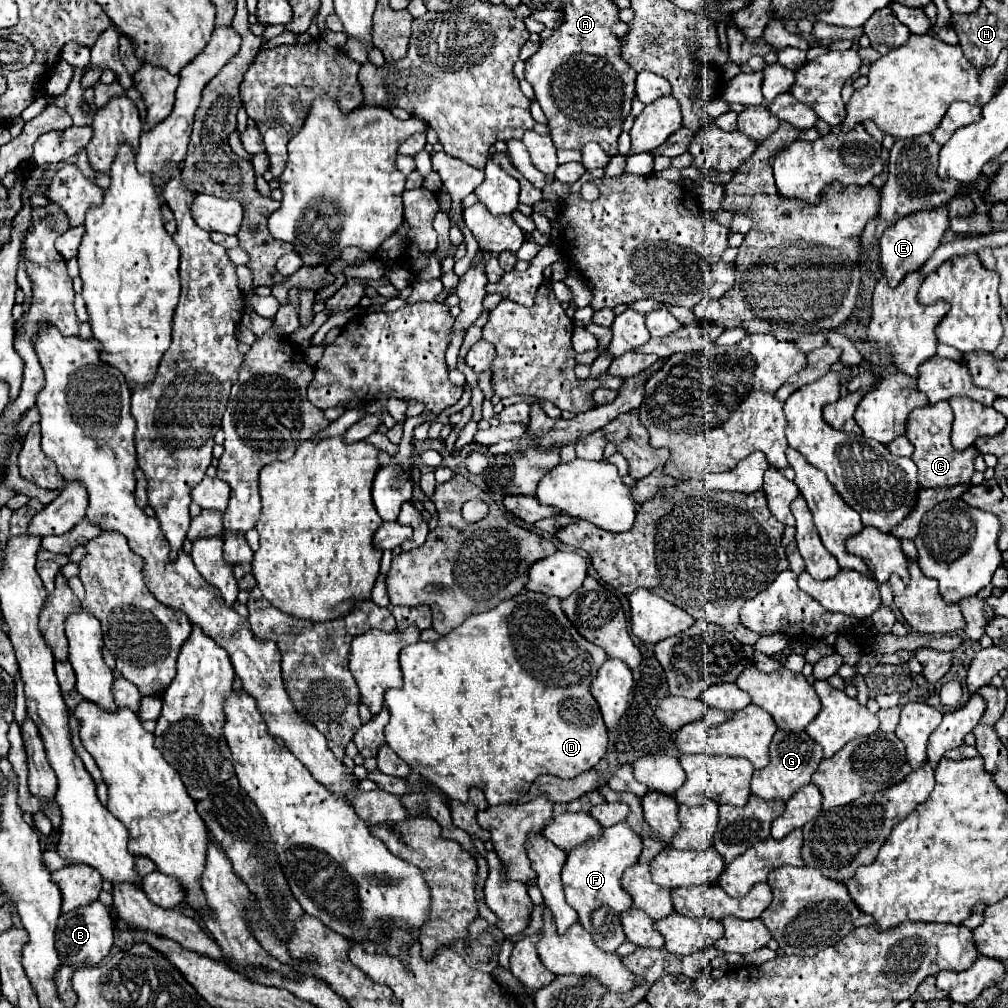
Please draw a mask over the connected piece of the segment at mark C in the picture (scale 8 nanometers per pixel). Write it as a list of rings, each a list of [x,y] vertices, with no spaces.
[[[939,401],[935,405],[925,405],[921,409],[911,411],[907,419],[907,429],[905,437],[911,441],[915,447],[913,451],[913,461],[919,467],[919,487],[953,487],[953,485],[969,485],[971,475],[975,473],[973,461],[979,455],[975,447],[957,451],[951,445],[951,421],[953,421],[953,411],[947,401]]]

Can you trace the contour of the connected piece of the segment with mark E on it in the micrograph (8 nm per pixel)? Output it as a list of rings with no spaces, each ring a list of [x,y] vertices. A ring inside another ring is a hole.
[[[943,205],[931,211],[915,211],[883,231],[883,237],[879,241],[879,265],[889,287],[897,287],[907,273],[917,271],[931,257],[931,253],[939,247],[939,241],[947,227],[949,227],[949,217]]]

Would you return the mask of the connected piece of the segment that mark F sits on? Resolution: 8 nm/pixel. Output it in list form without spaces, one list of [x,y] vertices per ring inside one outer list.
[[[623,821],[615,827],[605,829],[601,839],[569,851],[567,861],[563,865],[561,881],[565,889],[565,899],[577,911],[583,929],[591,933],[595,945],[603,951],[617,951],[617,947],[625,941],[619,917],[623,911],[633,907],[633,899],[623,891],[619,879],[625,873],[625,869],[639,859],[639,855],[641,839]]]

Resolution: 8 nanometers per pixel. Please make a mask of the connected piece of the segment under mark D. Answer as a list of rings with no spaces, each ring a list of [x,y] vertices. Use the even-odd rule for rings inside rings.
[[[521,591],[515,599],[509,599],[509,603],[499,603],[499,607],[495,607],[491,611],[475,613],[475,615],[467,617],[465,623],[459,625],[449,635],[443,635],[433,643],[415,643],[401,651],[399,661],[401,661],[405,685],[403,685],[403,689],[391,689],[385,695],[385,705],[391,713],[391,721],[385,727],[385,739],[387,739],[387,745],[403,761],[407,761],[413,771],[419,771],[429,783],[439,787],[449,799],[467,803],[469,789],[477,787],[485,793],[485,799],[489,805],[511,803],[511,801],[517,801],[519,797],[523,797],[529,791],[531,783],[539,775],[557,775],[559,779],[573,779],[573,777],[589,771],[591,767],[595,767],[599,763],[599,759],[605,755],[607,727],[603,723],[597,701],[589,693],[589,685],[591,685],[591,679],[595,677],[595,671],[607,659],[607,653],[601,647],[587,643],[587,639],[583,639],[575,631],[575,627],[571,627],[569,619],[563,615],[559,603],[561,603],[559,599],[535,595],[531,591]]]

